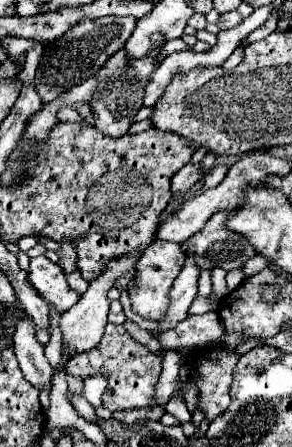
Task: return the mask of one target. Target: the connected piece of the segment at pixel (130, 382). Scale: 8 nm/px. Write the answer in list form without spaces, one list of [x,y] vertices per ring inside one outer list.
[[[108,323],[102,340],[82,354],[74,354],[68,358],[66,370],[72,376],[86,378],[88,374],[104,372],[108,376],[108,390],[102,396],[102,404],[108,410],[136,410],[136,408],[150,408],[158,406],[156,400],[156,382],[162,370],[162,356],[152,354],[146,346],[138,343],[123,327]]]

